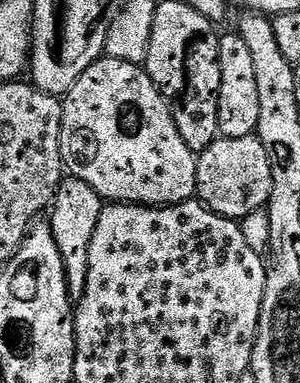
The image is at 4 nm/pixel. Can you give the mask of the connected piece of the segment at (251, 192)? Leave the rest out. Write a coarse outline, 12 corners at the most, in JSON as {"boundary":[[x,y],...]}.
{"boundary":[[258,134],[197,159],[198,202],[246,220],[272,202],[276,168]]}

